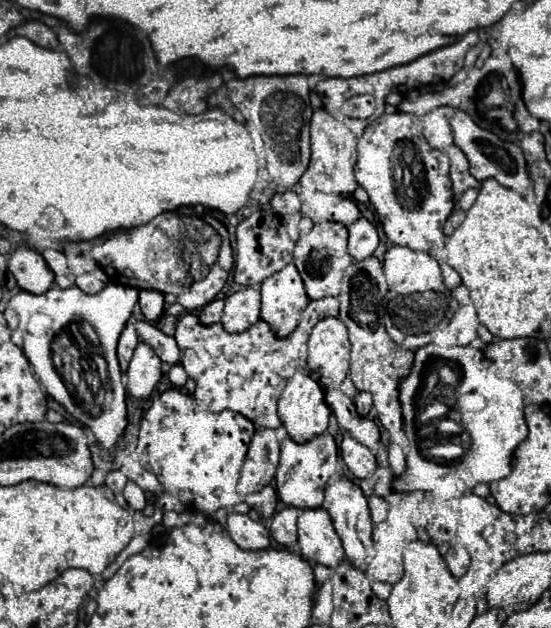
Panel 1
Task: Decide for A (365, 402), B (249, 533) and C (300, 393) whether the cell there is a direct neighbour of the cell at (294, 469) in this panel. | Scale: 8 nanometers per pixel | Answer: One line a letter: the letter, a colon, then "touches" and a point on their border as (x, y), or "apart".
A: apart
B: apart
C: touches (307, 439)

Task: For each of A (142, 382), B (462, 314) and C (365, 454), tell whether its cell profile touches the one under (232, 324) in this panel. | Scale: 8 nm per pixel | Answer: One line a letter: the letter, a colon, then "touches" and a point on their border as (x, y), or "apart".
A: apart
B: apart
C: apart

